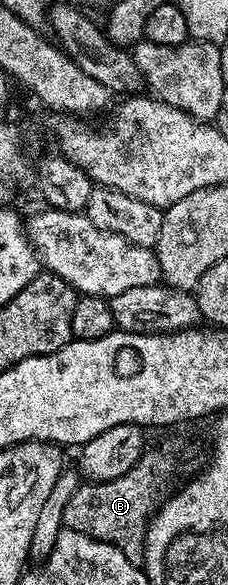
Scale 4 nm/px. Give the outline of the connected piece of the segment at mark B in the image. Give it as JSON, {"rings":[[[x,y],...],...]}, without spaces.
{"rings":[[[167,438],[152,450],[151,447],[144,449],[137,464],[133,464],[133,468],[129,468],[125,476],[117,476],[117,480],[108,482],[84,481],[77,492],[73,492],[69,504],[65,504],[64,527],[73,532],[81,532],[93,540],[113,544],[121,552],[125,552],[125,560],[142,567],[147,525],[155,511],[176,493],[180,485],[179,474],[186,472],[190,458],[191,454],[181,439]]]}

